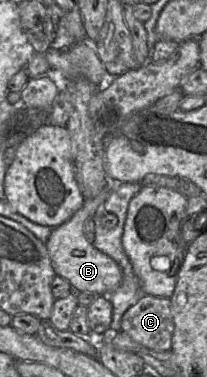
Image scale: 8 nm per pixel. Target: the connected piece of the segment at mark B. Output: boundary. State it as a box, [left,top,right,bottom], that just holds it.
[45,182,122,295]

